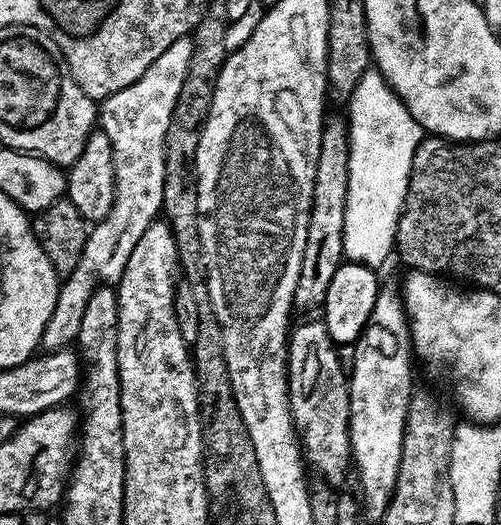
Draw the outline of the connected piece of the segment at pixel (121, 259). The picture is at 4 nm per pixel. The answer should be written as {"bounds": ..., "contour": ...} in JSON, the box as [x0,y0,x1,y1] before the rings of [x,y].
{"bounds":[41,50,184,352],"contour":[[[174,50],[164,52],[128,88],[116,92],[111,98],[105,99],[100,106],[100,126],[108,132],[108,140],[112,140],[114,153],[114,203],[104,216],[104,220],[93,223],[92,229],[87,233],[84,252],[80,256],[80,264],[72,273],[65,275],[64,281],[58,288],[56,308],[52,308],[52,316],[42,333],[41,349],[53,352],[69,347],[80,332],[80,319],[84,316],[84,307],[88,304],[88,296],[92,296],[94,289],[100,284],[117,284],[124,273],[124,266],[132,248],[144,235],[148,228],[159,217],[164,196],[164,140],[168,132],[168,120],[172,120],[172,108],[176,104],[176,96],[180,96],[180,84],[184,80],[184,69],[174,70]]]}

